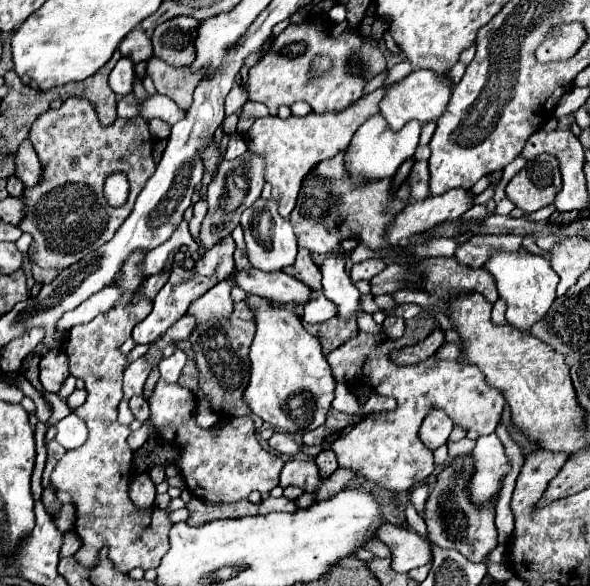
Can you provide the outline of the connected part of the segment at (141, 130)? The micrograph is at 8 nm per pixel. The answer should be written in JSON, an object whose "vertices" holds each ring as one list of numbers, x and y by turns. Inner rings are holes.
{"vertices":[[70,97,62,103,60,109,48,109,46,113,40,115,40,119,32,125,30,141,44,167,44,181,24,191,24,197,28,201,28,211,24,221,18,227,26,233,32,233,34,237,28,253,32,253,32,263,36,263,42,269,42,271,34,271,34,279,40,283,50,283,50,279,54,279,64,267,82,259,84,253,90,251,90,247,104,245,116,233,122,221,128,217,138,193,142,191,142,187,146,185,146,181,152,177,156,169,152,159,154,139,148,133,148,123,142,117,116,119,112,125,102,127,98,123,94,105,90,101],[114,171,124,171,130,179,130,199,120,209,110,209,102,197,102,183]]}

